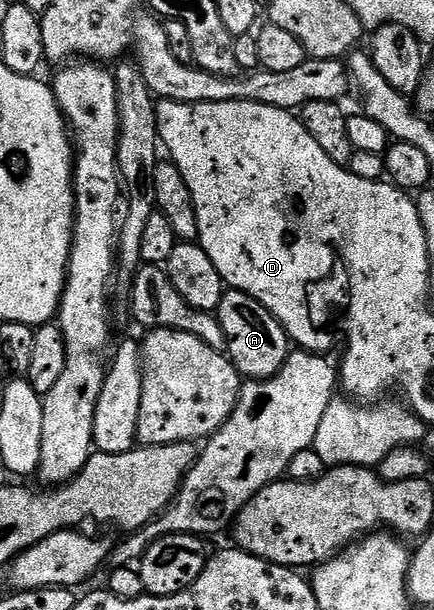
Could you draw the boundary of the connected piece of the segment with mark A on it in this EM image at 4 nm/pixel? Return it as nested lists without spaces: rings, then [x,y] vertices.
[[[227,288],[223,292],[216,310],[220,327],[226,336],[225,352],[243,378],[262,381],[266,377],[275,377],[290,358],[292,342],[286,334],[286,328],[260,303],[239,289]]]

